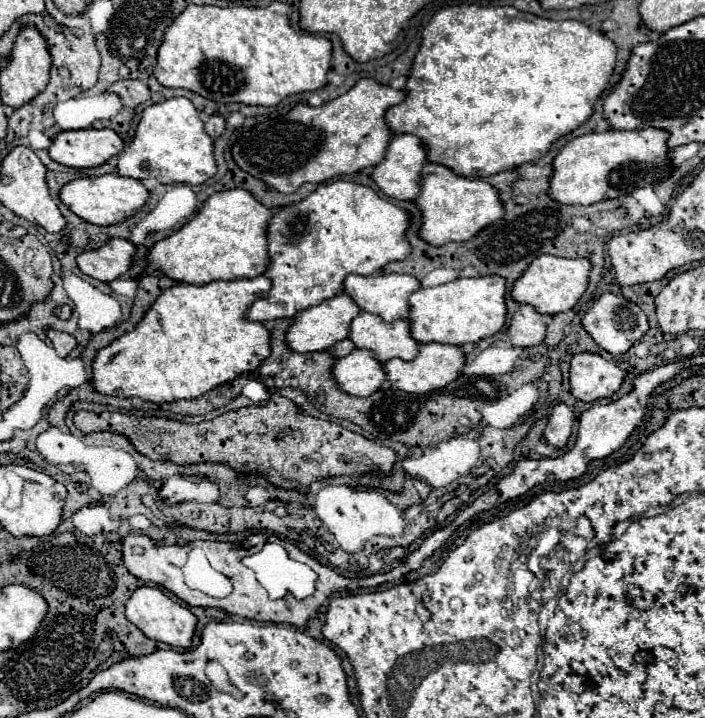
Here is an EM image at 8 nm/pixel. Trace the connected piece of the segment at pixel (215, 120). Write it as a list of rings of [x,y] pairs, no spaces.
[[[213,114],[207,118],[205,122],[205,132],[211,136],[211,138],[217,138],[225,132],[225,118],[219,116],[219,114]]]

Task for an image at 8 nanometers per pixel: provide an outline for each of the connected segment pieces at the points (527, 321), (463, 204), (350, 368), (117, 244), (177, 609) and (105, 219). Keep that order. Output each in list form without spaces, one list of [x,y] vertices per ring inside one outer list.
[[[521,304],[511,318],[507,336],[511,338],[513,346],[537,346],[545,340],[545,328],[545,318],[533,306]]]
[[[427,162],[423,166],[423,188],[417,196],[417,206],[423,212],[421,238],[431,246],[443,246],[447,242],[465,242],[471,240],[479,230],[503,218],[505,208],[499,200],[499,192],[485,180],[471,180],[455,174],[443,164]]]
[[[359,348],[335,362],[333,376],[339,386],[353,396],[371,396],[385,382],[383,362],[379,362],[371,350]]]
[[[113,238],[107,246],[99,250],[83,252],[77,258],[79,270],[95,280],[101,282],[113,282],[121,274],[125,274],[131,268],[133,256],[137,252],[137,246],[123,238]]]
[[[141,586],[129,598],[127,620],[133,622],[147,638],[157,640],[157,642],[165,642],[175,648],[189,648],[193,644],[195,626],[197,626],[197,616],[189,608],[183,608],[181,604],[173,602],[167,594],[163,594],[159,588],[153,588],[153,586]]]
[[[105,174],[99,178],[77,178],[61,188],[61,200],[65,206],[69,206],[71,212],[75,212],[85,222],[97,224],[97,226],[111,226],[119,224],[125,218],[131,218],[135,212],[139,212],[145,202],[149,200],[149,190],[143,186],[137,178],[123,178],[119,174]]]

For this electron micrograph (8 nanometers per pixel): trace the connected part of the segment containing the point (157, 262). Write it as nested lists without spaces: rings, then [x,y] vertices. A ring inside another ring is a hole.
[[[223,190],[209,196],[197,216],[169,238],[157,242],[147,256],[149,268],[161,268],[177,282],[207,284],[213,280],[231,278],[255,278],[269,266],[267,254],[267,226],[271,222],[271,210],[257,198],[243,190]]]

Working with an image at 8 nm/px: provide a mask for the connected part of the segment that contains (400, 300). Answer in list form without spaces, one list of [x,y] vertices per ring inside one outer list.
[[[349,274],[345,280],[345,292],[359,304],[359,308],[379,314],[385,322],[409,316],[407,298],[417,288],[421,288],[419,280],[409,274]]]

